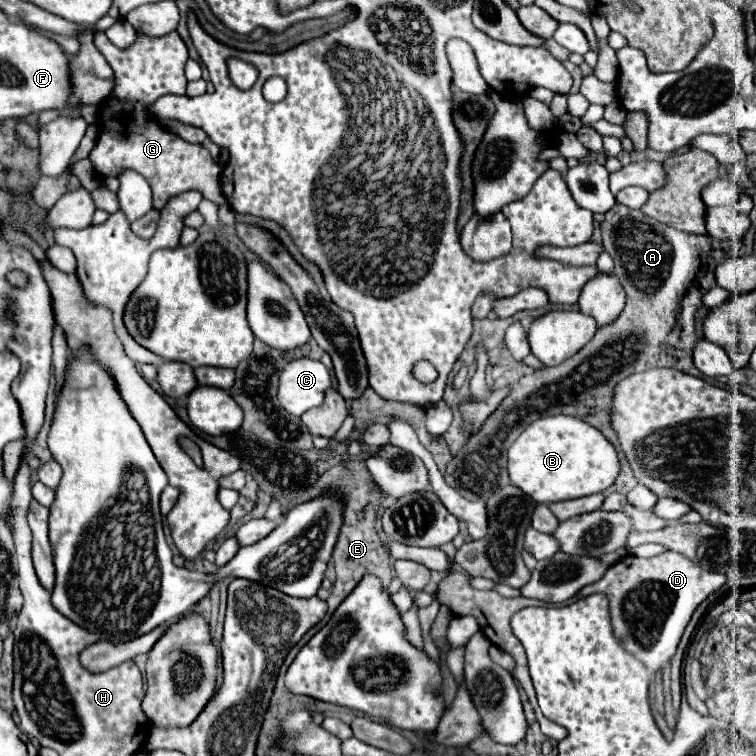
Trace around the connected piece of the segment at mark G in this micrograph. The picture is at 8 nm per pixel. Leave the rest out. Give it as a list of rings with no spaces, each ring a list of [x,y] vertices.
[[[95,32],[95,46],[105,56],[115,74],[115,88],[111,96],[101,104],[99,114],[99,140],[89,152],[89,160],[97,176],[119,176],[125,170],[139,172],[153,190],[155,210],[163,208],[171,196],[187,190],[201,192],[203,198],[215,202],[217,206],[227,201],[221,189],[222,166],[201,144],[189,144],[177,134],[167,132],[157,120],[145,120],[149,106],[153,104],[153,92],[183,96],[187,88],[187,78],[183,74],[187,62],[187,46],[179,34],[169,34],[161,38],[137,36],[137,42],[125,50],[119,50],[109,42],[103,32]]]

